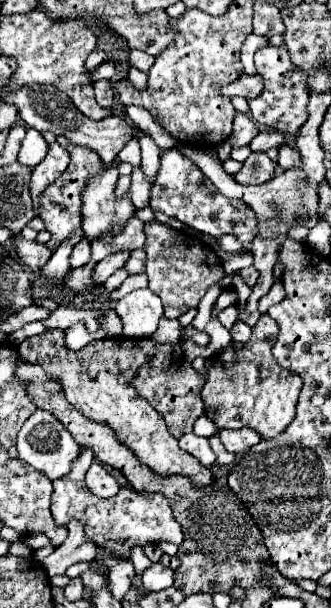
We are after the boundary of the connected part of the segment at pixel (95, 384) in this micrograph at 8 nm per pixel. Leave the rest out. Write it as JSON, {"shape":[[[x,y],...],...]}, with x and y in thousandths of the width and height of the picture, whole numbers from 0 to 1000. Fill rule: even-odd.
{"shape":[[[142,541],[136,548],[69,561],[51,571],[51,577],[63,590],[124,600],[142,613],[178,623],[202,660],[215,660],[215,666],[233,669],[263,689],[293,696],[329,696],[347,706],[353,719],[390,738],[408,742],[420,758],[456,768],[468,778],[480,778],[486,785],[517,785],[517,781],[571,785],[577,794],[601,804],[644,794],[644,778],[625,768],[601,765],[589,752],[541,738],[535,722],[511,712],[492,686],[438,656],[426,656],[390,630],[414,613],[414,607],[462,587],[474,571],[462,558],[420,558],[420,561],[384,554],[311,558],[263,564],[239,577],[215,577],[190,564],[196,564],[196,541]]]}

